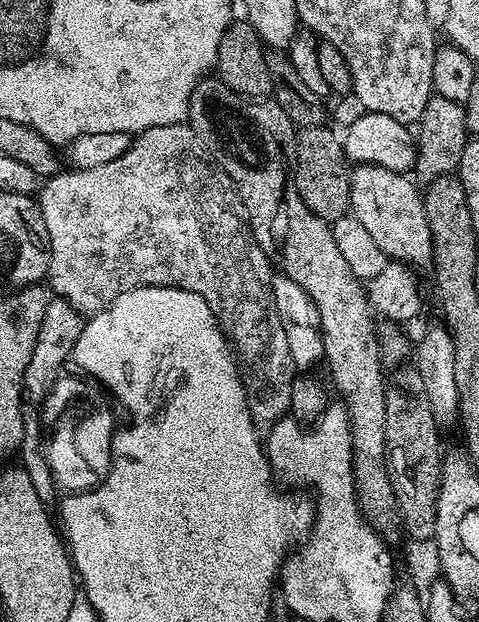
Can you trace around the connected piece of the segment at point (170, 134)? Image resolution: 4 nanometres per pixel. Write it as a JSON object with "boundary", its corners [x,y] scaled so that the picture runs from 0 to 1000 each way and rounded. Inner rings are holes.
{"boundary":[[[342,199],[326,206],[309,206],[294,211],[273,227],[271,236],[242,257],[228,264],[209,264],[209,270],[152,270],[132,272],[127,277],[102,281],[86,294],[75,312],[79,333],[88,336],[92,360],[100,367],[104,381],[104,439],[100,460],[119,477],[134,479],[150,495],[159,495],[173,508],[194,508],[207,498],[240,486],[253,473],[276,463],[294,460],[365,460],[384,463],[392,469],[409,469],[434,482],[434,495],[455,510],[455,521],[472,539],[497,585],[497,600],[505,605],[505,616],[514,625],[514,653],[530,672],[532,685],[562,688],[587,672],[599,670],[610,643],[610,617],[618,606],[618,590],[610,579],[610,559],[601,559],[601,545],[593,542],[593,527],[585,521],[585,508],[576,508],[576,482],[568,482],[568,423],[555,407],[543,399],[543,392],[522,371],[522,360],[514,354],[514,336],[505,333],[505,323],[497,318],[497,309],[489,302],[489,291],[438,252],[430,243],[430,233],[409,219],[409,212],[392,199]]]}

